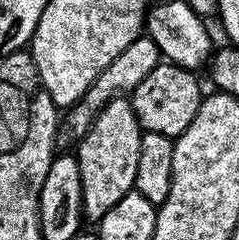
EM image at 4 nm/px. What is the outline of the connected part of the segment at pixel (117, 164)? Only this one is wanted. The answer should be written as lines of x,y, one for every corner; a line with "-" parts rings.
117,96
101,108
74,150
82,176
82,204
85,219
99,224
102,216
135,187
142,127
127,97

